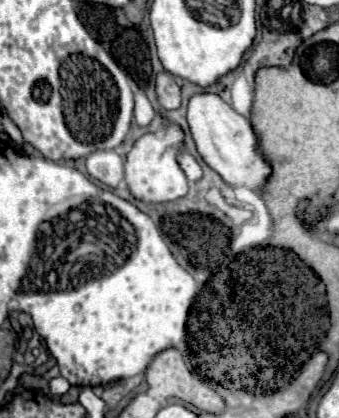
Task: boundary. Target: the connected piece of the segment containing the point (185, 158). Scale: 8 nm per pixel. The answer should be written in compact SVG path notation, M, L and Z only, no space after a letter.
M183 152L183 154L179 156L179 164L181 164L181 168L183 168L185 176L187 176L191 182L195 182L195 180L201 180L201 176L203 176L203 170L201 170L201 166L197 164L197 160L195 160L191 154Z

